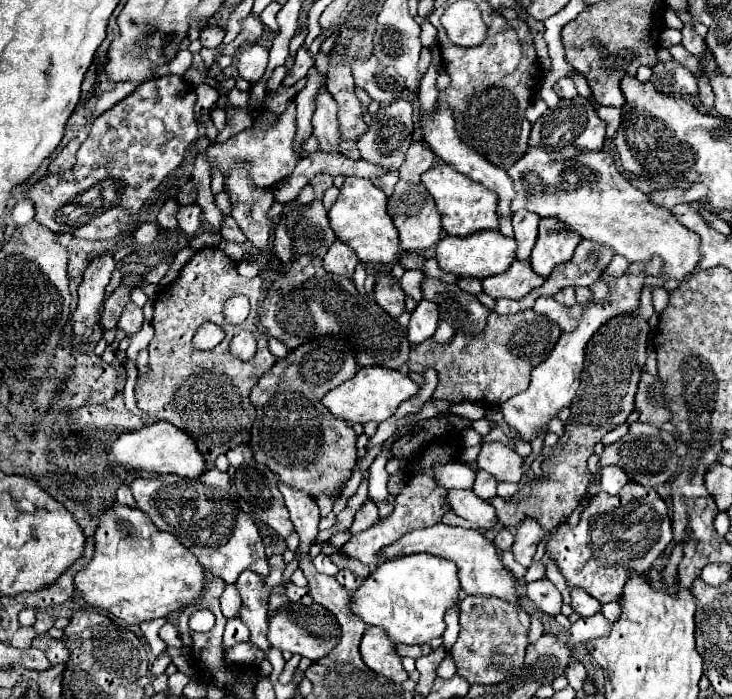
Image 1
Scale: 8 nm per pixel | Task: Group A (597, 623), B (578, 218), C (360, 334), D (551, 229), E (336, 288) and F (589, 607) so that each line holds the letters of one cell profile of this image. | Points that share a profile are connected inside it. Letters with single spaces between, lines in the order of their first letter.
A
B
C E
D
F

